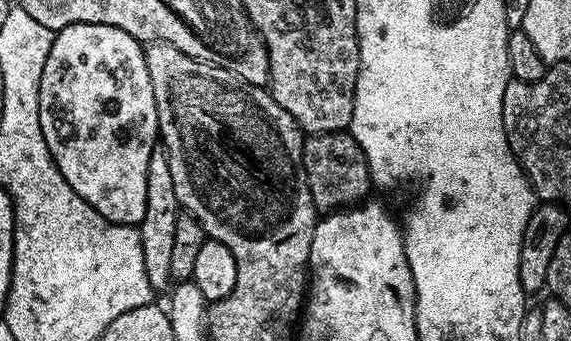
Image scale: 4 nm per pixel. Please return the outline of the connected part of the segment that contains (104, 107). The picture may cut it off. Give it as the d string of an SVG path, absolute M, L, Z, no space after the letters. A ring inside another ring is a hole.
M69 24L57 31L39 89L41 132L69 188L105 220L138 226L145 216L149 156L157 148L159 117L144 47L129 32L105 24Z

